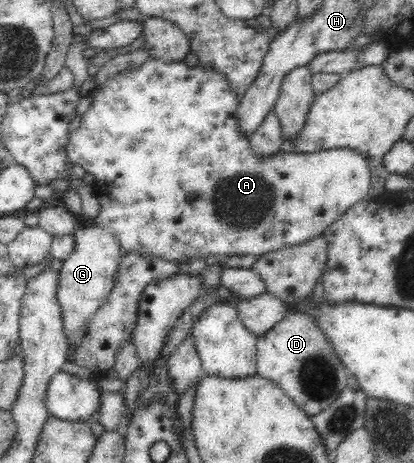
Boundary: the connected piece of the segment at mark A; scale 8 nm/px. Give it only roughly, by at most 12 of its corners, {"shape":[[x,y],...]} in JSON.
{"shape":[[149,57],[66,153],[122,255],[259,257],[369,199],[354,150],[255,154],[240,95]]}

